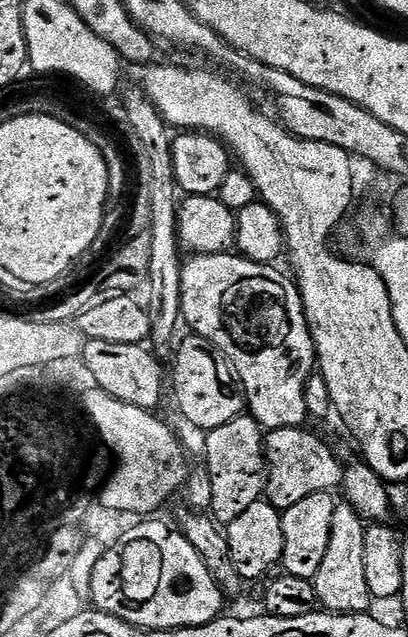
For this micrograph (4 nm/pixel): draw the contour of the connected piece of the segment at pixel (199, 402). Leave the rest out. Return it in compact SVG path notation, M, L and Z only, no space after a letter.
M191 338L176 351L176 360L172 363L172 391L176 394L176 403L185 421L207 433L218 429L218 425L226 425L226 421L237 419L245 410L246 403L235 386L224 387L220 367L216 364L217 356L209 350L204 340Z

